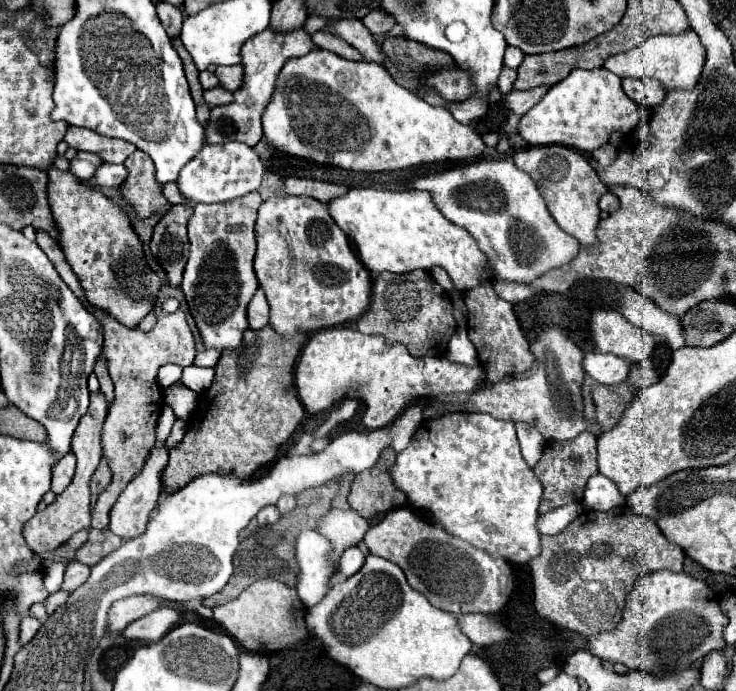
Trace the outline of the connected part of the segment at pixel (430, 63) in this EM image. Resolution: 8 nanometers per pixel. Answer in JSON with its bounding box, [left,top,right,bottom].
[382,37,454,91]

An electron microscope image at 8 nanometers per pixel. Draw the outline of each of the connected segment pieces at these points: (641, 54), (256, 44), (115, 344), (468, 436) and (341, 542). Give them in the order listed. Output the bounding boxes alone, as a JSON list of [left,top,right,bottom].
[[604,31,704,91],[206,27,314,147],[88,305,196,529],[392,413,542,565],[316,509,370,567]]

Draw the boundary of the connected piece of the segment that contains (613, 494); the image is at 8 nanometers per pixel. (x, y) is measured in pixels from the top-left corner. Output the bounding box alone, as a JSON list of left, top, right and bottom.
[584,473,624,511]

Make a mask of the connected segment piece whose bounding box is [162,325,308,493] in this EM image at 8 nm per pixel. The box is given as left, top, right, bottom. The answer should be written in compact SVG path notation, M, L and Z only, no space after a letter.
M268 325L264 329L244 333L244 341L240 349L232 353L222 353L216 363L216 377L212 385L198 395L196 413L192 413L188 421L188 433L178 445L178 449L170 451L168 465L164 469L164 491L174 493L182 485L186 485L192 477L200 473L236 473L238 477L250 477L260 465L270 463L276 457L278 447L294 433L298 423L304 417L304 407L298 399L294 387L294 365L300 355L300 349L306 345L308 337L298 333L294 339L280 337Z

